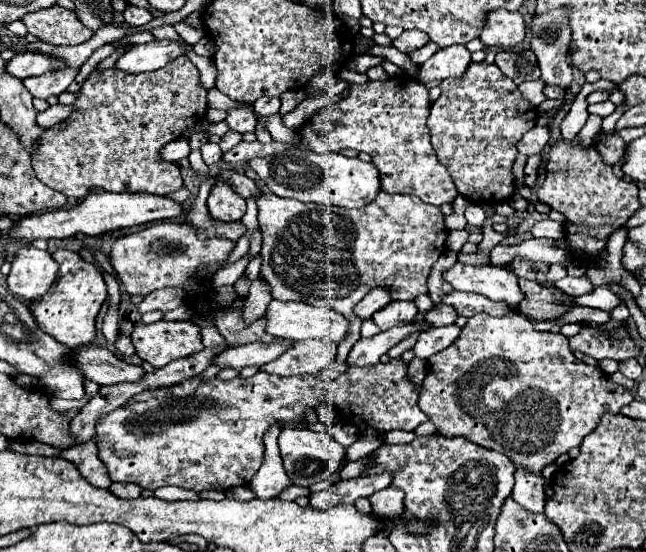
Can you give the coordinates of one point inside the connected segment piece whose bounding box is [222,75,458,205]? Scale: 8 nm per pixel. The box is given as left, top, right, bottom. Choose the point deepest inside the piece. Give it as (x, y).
(387, 119)

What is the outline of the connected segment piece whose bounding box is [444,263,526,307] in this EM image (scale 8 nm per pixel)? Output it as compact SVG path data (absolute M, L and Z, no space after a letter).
M456 263L452 269L444 273L444 279L456 291L480 293L492 301L504 301L512 307L520 305L526 299L526 295L518 285L518 277L496 265L468 267Z

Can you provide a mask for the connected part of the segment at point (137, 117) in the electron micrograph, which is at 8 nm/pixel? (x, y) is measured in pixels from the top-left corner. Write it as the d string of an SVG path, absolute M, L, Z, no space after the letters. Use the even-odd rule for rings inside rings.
M180 55L162 69L138 75L128 75L118 69L106 69L102 73L94 71L78 91L74 107L76 111L68 119L56 123L52 129L46 129L40 139L32 167L42 183L64 193L66 197L76 199L86 197L94 189L114 193L146 191L158 195L168 195L182 189L180 169L174 163L158 159L158 149L168 141L178 139L188 125L202 121L206 113L206 91L198 81L198 69L188 57Z

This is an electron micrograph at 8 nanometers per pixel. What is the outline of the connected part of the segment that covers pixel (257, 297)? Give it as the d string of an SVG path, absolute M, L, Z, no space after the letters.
M260 277L250 285L250 293L244 301L244 319L254 321L260 315L264 315L264 309L268 307L268 301L272 301L272 293L268 293L268 287Z

